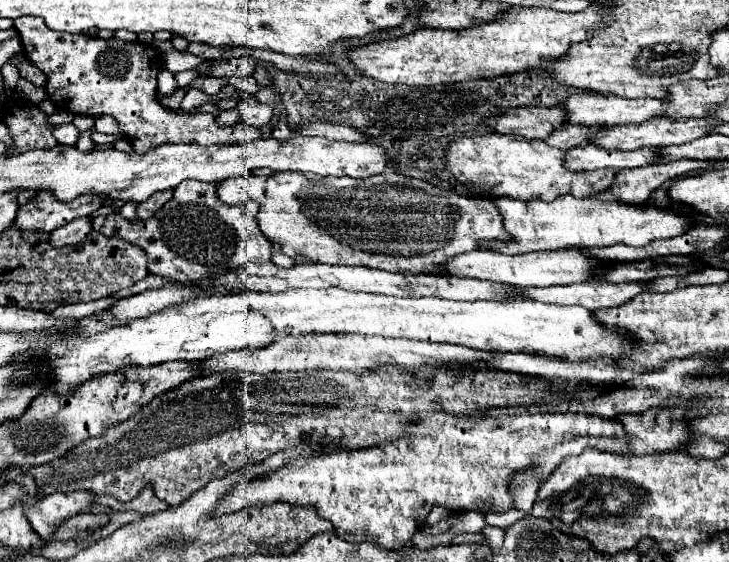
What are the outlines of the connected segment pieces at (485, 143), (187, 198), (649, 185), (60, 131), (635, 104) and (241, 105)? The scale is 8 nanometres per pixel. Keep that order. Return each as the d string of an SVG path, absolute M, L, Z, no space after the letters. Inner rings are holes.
M518 135L454 139L448 143L446 151L446 169L450 169L458 183L466 185L472 193L492 193L496 197L512 197L520 201L554 201L558 195L574 195L578 199L592 197L594 193L606 191L616 177L616 169L572 173L566 169L564 161L566 151L550 147L542 139L524 139Z
M186 180L180 183L180 187L174 191L174 197L152 217L142 223L128 223L120 213L112 213L108 217L94 217L92 229L106 235L106 237L118 237L132 245L138 245L146 257L148 257L148 271L152 275L160 275L172 281L200 281L208 275L220 275L228 269L234 269L244 263L262 263L270 261L270 241L258 233L256 223L258 205L240 205L240 207L226 207L216 199L216 185L196 180Z
M694 159L646 165L642 169L624 169L618 173L618 185L614 185L614 189L610 189L608 195L618 197L618 201L640 205L646 203L662 183L684 177L694 171L708 171L708 169L710 161L694 161Z
M68 123L68 125L56 127L54 137L56 137L56 141L62 143L62 145L76 145L76 143L78 143L78 137L80 137L80 131L78 131L76 125Z
M572 95L564 109L570 109L570 123L574 125L630 125L662 117L668 101L644 97L626 99L618 95Z
M244 97L244 99L238 102L236 109L239 112L241 121L250 123L254 127L270 123L270 119L274 117L272 107L262 105L256 97Z

